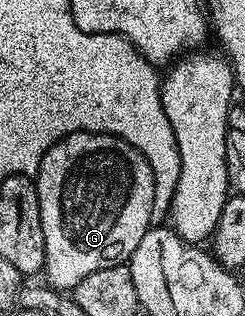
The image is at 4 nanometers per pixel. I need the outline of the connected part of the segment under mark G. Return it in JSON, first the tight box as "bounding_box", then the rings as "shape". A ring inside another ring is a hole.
{"bounding_box":[34,133,152,291],"shape":[[[69,133],[46,151],[34,180],[46,247],[42,273],[54,289],[72,291],[94,271],[125,264],[152,225],[152,168],[121,137]]]}

